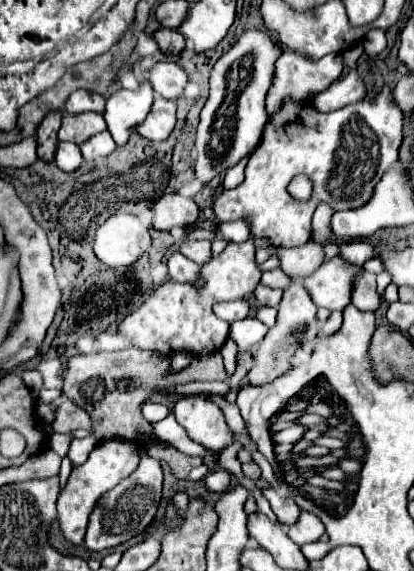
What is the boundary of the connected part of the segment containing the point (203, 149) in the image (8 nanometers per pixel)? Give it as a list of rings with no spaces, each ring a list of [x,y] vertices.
[[[247,29],[235,39],[211,71],[211,91],[201,109],[201,123],[197,127],[195,141],[195,177],[201,183],[209,183],[213,177],[225,173],[247,157],[263,139],[263,129],[269,121],[265,109],[265,97],[273,83],[275,61],[283,49],[271,39],[267,29]]]

